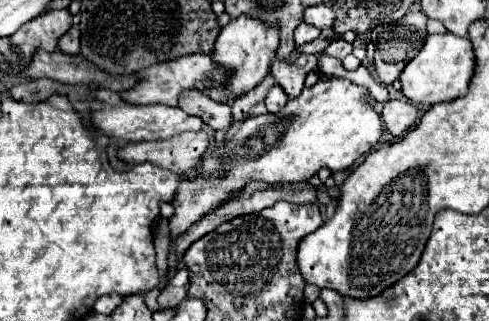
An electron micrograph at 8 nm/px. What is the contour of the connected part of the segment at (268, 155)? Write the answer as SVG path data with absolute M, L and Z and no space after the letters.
M325 78L319 80L311 88L303 88L301 96L289 100L281 112L277 114L261 114L261 116L249 116L239 130L225 140L225 146L217 146L211 142L211 146L205 150L205 156L201 158L201 164L197 166L197 180L181 184L177 188L177 196L173 200L175 216L169 220L171 238L177 236L177 232L185 232L193 220L199 220L205 216L205 212L211 212L221 204L221 200L229 200L229 196L235 196L245 188L251 180L261 182L301 182L309 180L313 174L319 172L319 168L327 166L331 172L347 170L351 168L365 152L369 152L383 134L383 124L379 118L379 112L375 106L367 100L369 90L367 86L357 86L347 78Z

